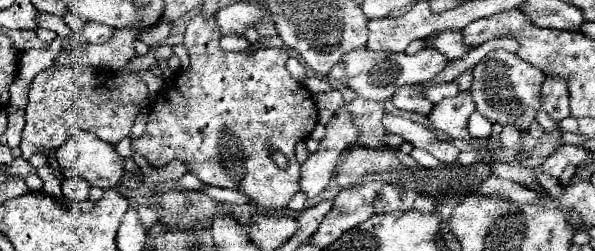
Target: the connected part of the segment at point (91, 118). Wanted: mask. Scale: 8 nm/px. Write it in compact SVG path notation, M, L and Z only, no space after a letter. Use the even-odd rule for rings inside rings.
M56 62L34 76L28 96L30 102L24 114L26 126L20 144L22 158L26 160L40 150L60 148L76 130L86 130L108 144L118 144L128 138L140 112L140 102L148 96L148 88L136 72L106 74L92 66L66 66Z

